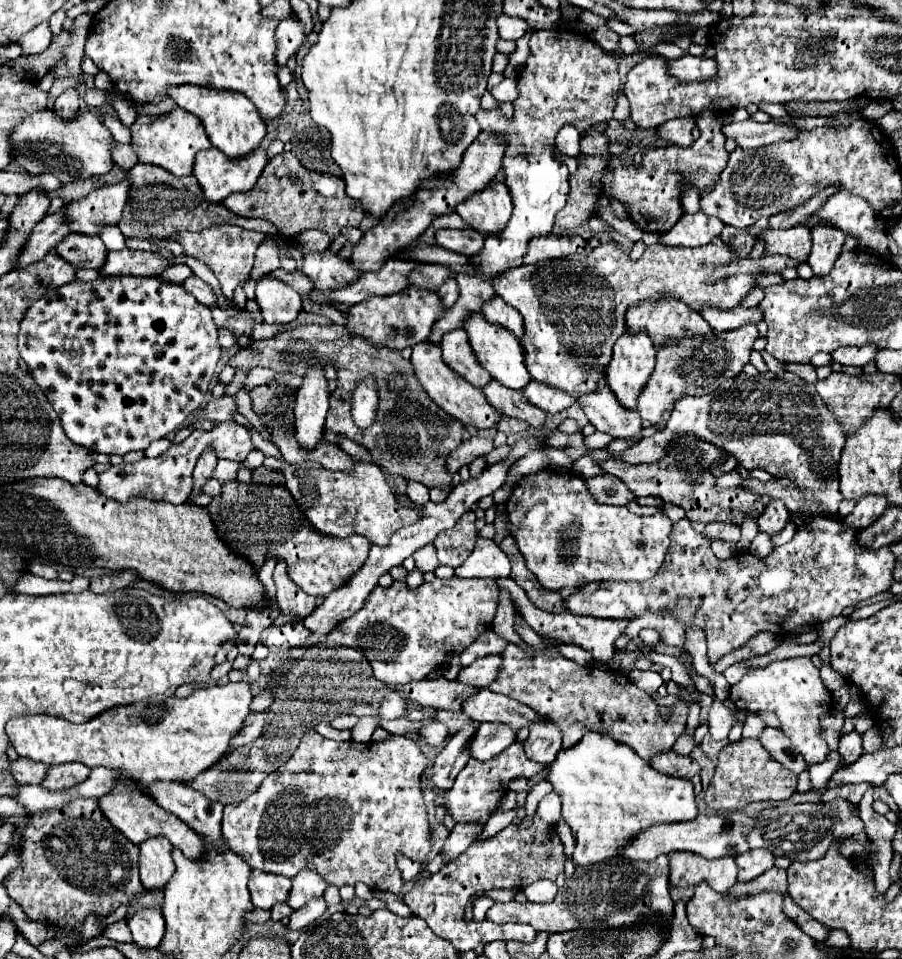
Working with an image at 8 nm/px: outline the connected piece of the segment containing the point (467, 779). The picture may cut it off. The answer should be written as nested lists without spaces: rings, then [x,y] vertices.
[[[514,742],[512,746],[508,746],[506,750],[502,750],[498,756],[480,762],[476,758],[470,758],[470,762],[466,764],[466,768],[458,774],[454,786],[444,794],[444,796],[436,796],[436,804],[446,806],[452,812],[452,818],[456,822],[468,822],[468,820],[488,820],[490,814],[494,812],[496,804],[500,802],[500,798],[506,794],[508,784],[512,778],[518,776],[526,776],[526,778],[534,778],[536,774],[540,774],[546,766],[540,762],[534,762],[526,756],[524,746],[520,742]]]

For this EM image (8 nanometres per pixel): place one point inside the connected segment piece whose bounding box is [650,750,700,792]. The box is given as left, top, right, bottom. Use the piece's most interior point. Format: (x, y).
(669, 762)

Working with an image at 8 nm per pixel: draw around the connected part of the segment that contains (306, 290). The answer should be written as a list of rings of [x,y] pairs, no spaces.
[[[278,268],[278,270],[272,272],[272,276],[280,278],[280,280],[286,282],[286,284],[290,284],[290,286],[296,288],[296,292],[300,292],[300,294],[310,294],[310,292],[314,290],[312,278],[308,278],[306,274],[298,272],[298,270],[294,270],[294,272],[284,272],[284,268]]]

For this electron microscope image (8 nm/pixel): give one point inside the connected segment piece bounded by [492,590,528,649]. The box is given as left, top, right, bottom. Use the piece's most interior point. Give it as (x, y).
(503, 624)

